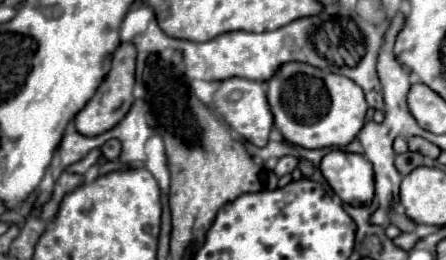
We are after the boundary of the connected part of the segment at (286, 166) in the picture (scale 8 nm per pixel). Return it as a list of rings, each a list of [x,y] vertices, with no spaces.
[[[283,156],[283,158],[279,160],[277,168],[275,168],[275,174],[277,174],[279,178],[285,176],[285,174],[291,174],[291,172],[297,168],[297,164],[299,164],[297,158],[293,158],[293,156]]]

